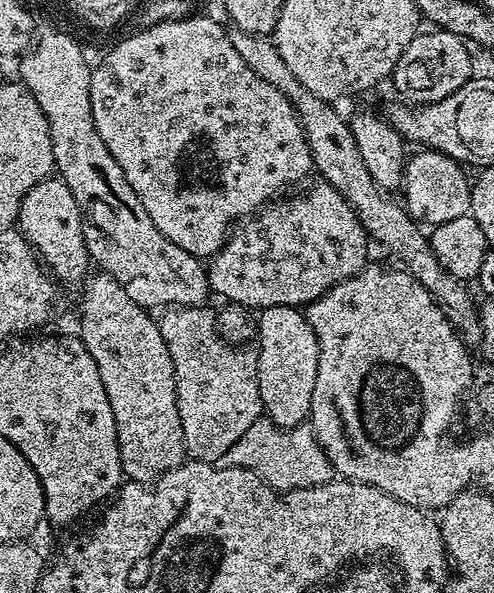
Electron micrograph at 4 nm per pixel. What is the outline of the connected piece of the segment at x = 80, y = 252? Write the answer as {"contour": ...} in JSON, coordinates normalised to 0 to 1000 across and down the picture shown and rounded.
{"contour":[[[117,298],[93,302],[67,312],[67,319],[59,319],[59,325],[51,325],[38,354],[34,388],[47,405],[61,417],[71,418],[87,449],[121,479],[158,477],[160,481],[178,469],[180,432],[172,413],[172,393],[164,386],[164,359],[156,352],[156,339],[148,339],[148,325],[140,325],[140,312],[132,312],[126,302]]]}

